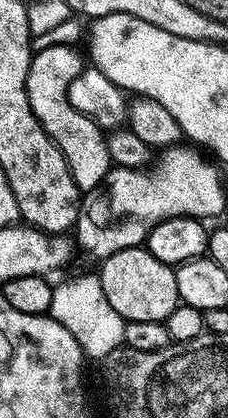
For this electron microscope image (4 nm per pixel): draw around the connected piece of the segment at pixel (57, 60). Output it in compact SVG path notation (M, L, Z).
M64 44L33 54L26 77L26 89L34 117L38 117L42 129L54 141L54 145L58 145L62 157L66 157L74 185L78 185L82 193L92 193L103 184L114 164L107 148L105 132L93 119L78 113L78 109L74 109L68 100L70 81L74 81L74 77L78 77L78 73L86 66L85 60L80 60L78 51L75 46Z

